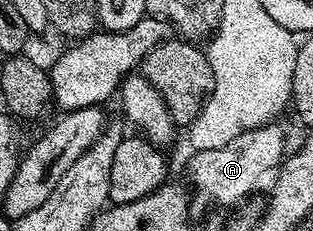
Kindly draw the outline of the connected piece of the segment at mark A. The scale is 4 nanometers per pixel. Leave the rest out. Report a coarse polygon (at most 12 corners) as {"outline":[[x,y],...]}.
{"outline":[[280,124],[188,162],[195,201],[232,206],[284,161]]}

